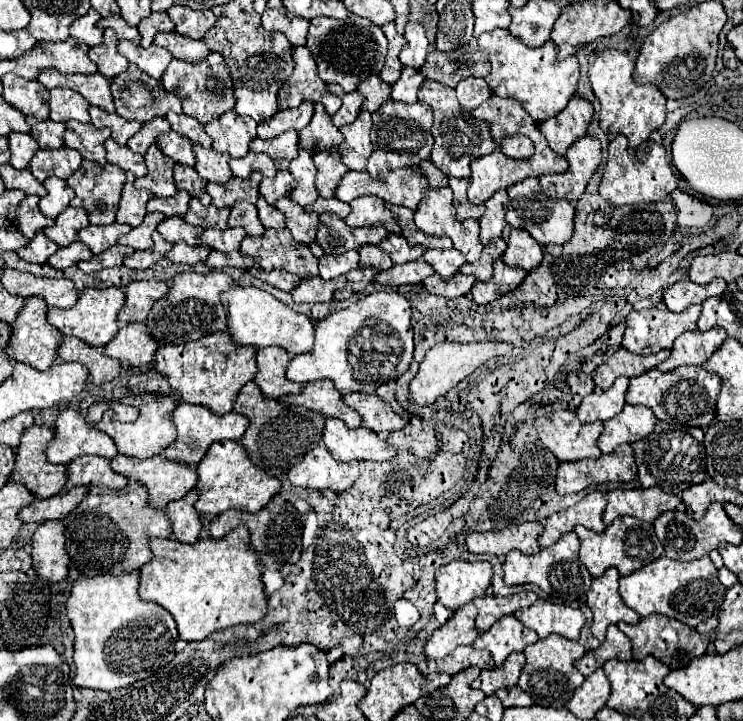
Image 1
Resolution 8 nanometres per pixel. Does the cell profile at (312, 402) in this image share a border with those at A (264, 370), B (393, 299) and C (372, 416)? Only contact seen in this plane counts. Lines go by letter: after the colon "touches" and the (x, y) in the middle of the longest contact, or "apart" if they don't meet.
A: touches (291, 394)
B: touches (327, 379)
C: touches (352, 409)

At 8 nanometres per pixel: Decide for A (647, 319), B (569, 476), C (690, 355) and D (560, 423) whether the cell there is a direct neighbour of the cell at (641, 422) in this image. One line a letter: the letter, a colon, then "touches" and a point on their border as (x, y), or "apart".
A: apart
B: touches (617, 447)
C: apart
D: touches (597, 439)

